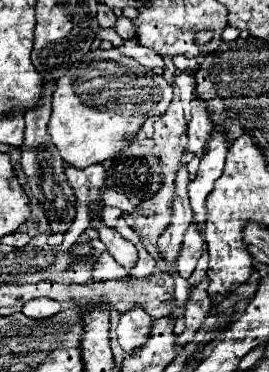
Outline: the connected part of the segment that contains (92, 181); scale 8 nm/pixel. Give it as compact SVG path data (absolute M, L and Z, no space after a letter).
M92 165L86 169L68 167L66 175L68 175L68 181L72 183L72 189L78 199L78 207L76 207L78 213L76 213L76 219L74 219L70 231L64 235L64 241L60 243L58 251L68 251L72 247L72 243L76 243L78 237L88 229L88 223L92 219L90 205L92 203L104 205L100 191L106 189L106 171L102 165Z

